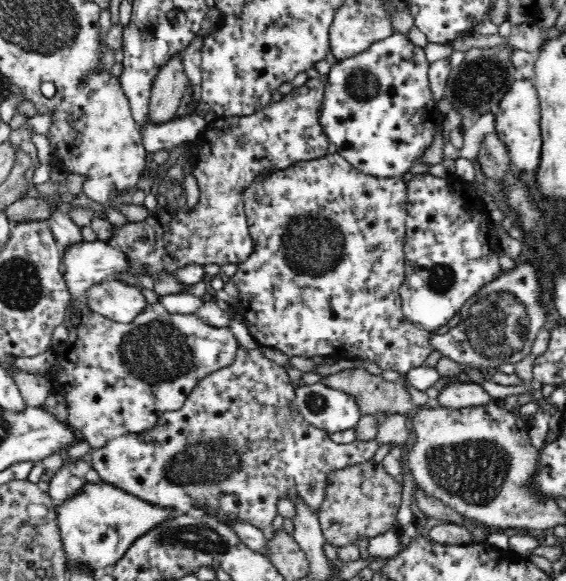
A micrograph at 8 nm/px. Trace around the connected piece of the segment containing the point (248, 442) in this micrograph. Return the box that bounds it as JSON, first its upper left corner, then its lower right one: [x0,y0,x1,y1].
[87,345,379,532]

